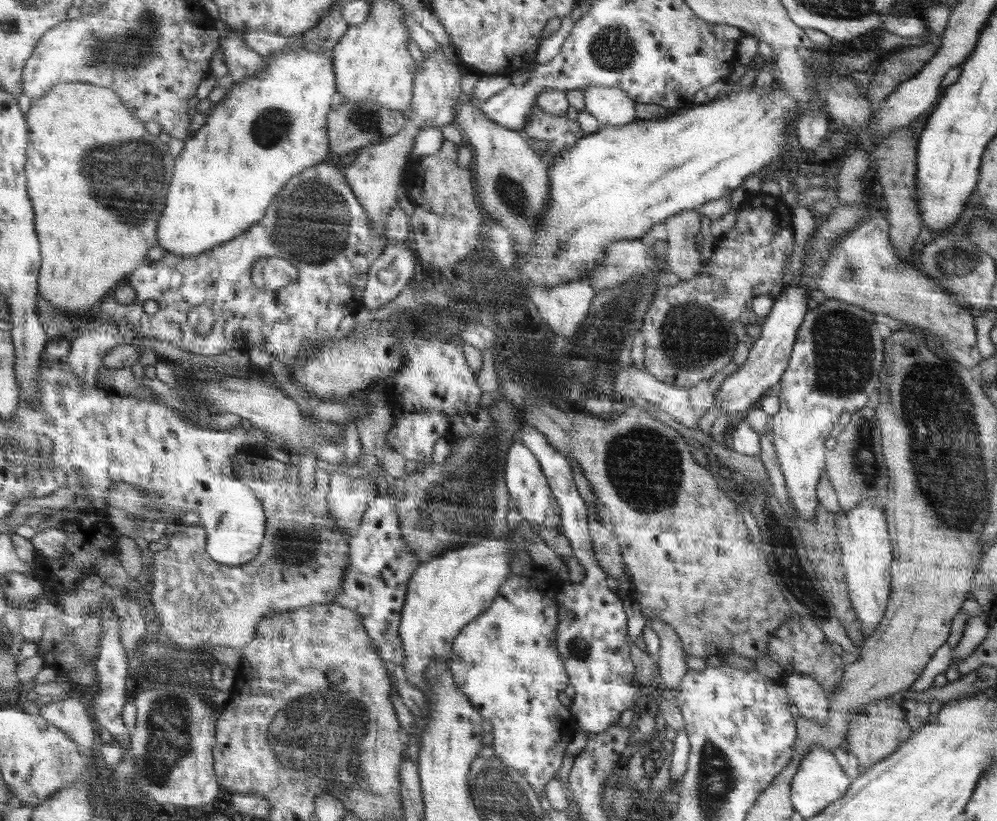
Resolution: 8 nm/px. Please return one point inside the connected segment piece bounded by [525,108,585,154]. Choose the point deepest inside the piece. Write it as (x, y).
(560, 131)

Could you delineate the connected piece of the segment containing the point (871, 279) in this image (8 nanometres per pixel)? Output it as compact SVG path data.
M867 210L857 226L849 228L835 244L829 244L829 254L819 264L817 276L813 278L815 290L819 290L825 300L841 300L853 306L863 306L873 314L883 314L901 322L915 324L947 340L945 350L953 356L957 364L975 372L975 380L981 380L977 368L981 366L981 356L975 346L975 332L971 322L971 312L955 306L955 302L943 294L941 286L935 286L925 276L915 272L909 264L901 264L889 240L889 222L875 212Z

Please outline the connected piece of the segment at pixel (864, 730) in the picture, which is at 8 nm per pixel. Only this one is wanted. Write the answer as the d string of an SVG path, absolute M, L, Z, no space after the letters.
M887 698L887 700L881 700L881 702L873 702L871 706L867 706L863 710L863 714L859 714L859 718L851 718L845 744L855 754L859 766L869 770L871 766L883 762L885 758L889 758L897 750L897 746L911 734L905 718L907 716L901 710L897 698Z

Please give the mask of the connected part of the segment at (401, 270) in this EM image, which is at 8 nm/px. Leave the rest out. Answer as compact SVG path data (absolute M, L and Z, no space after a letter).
M387 246L387 250L375 260L369 272L367 290L363 302L369 312L381 310L407 290L407 282L415 270L415 256L409 246Z

